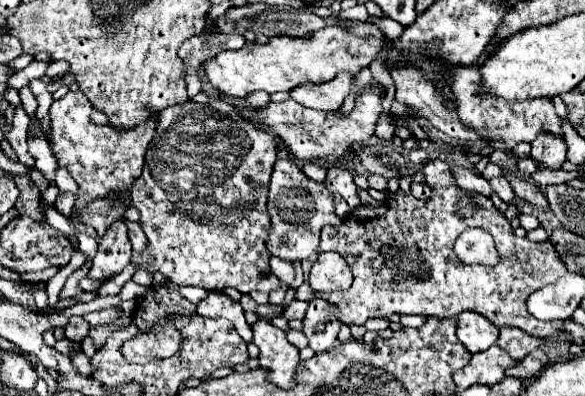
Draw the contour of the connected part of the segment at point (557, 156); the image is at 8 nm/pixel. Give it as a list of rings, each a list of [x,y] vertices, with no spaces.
[[[543,133],[539,135],[533,143],[531,143],[531,157],[547,167],[547,169],[553,169],[553,171],[559,171],[565,163],[565,155],[567,155],[567,145],[561,137],[555,137],[555,135],[549,135],[549,133]]]

